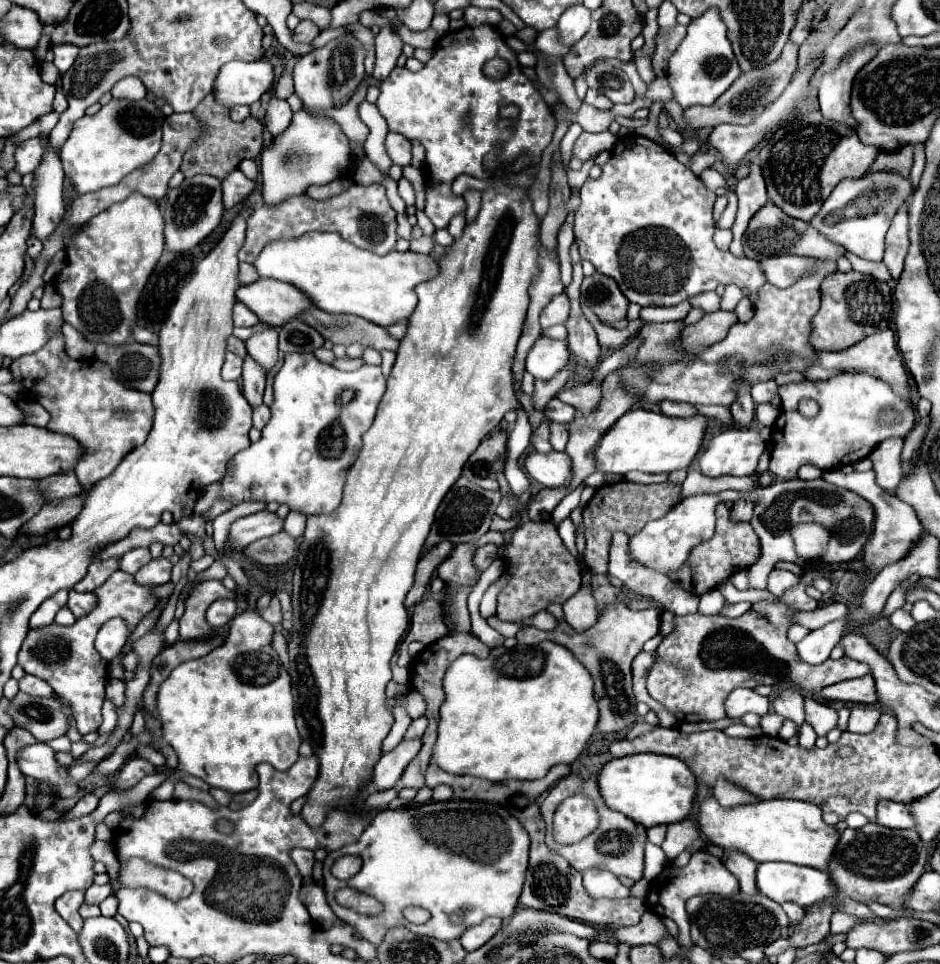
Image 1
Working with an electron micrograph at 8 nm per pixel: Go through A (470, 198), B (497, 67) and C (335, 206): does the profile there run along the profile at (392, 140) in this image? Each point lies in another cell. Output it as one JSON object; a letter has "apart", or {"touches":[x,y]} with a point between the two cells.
{"A":"apart","B":"apart","C":"apart"}

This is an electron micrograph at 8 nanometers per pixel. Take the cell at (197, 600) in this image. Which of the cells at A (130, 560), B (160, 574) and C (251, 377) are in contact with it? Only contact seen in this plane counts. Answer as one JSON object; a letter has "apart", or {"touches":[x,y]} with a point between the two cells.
{"A":"apart","B":"apart","C":"apart"}

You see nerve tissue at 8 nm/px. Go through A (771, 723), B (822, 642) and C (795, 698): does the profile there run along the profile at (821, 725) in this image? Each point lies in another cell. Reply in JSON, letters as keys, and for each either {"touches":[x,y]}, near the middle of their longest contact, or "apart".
{"A":"apart","B":"apart","C":{"touches":[804,708]}}

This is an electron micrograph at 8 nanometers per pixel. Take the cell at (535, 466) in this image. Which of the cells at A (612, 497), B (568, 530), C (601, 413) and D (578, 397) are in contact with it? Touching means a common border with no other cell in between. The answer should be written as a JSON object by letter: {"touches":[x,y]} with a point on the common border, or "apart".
{"A":"apart","B":"apart","C":{"touches":[571,473]},"D":"apart"}

